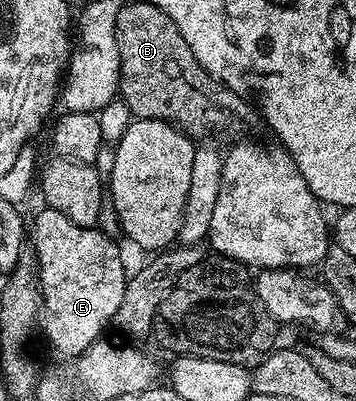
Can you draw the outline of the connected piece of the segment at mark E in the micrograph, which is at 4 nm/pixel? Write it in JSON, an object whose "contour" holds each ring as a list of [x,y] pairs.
{"contour":[[[43,208],[36,216],[35,223],[29,226],[29,246],[35,252],[39,265],[39,287],[43,290],[41,334],[51,341],[57,353],[64,354],[70,360],[77,359],[104,337],[103,329],[112,325],[114,314],[125,296],[129,271],[123,267],[118,248],[106,237],[110,238],[102,229],[73,224],[69,216],[61,216],[61,212],[50,208]]]}

